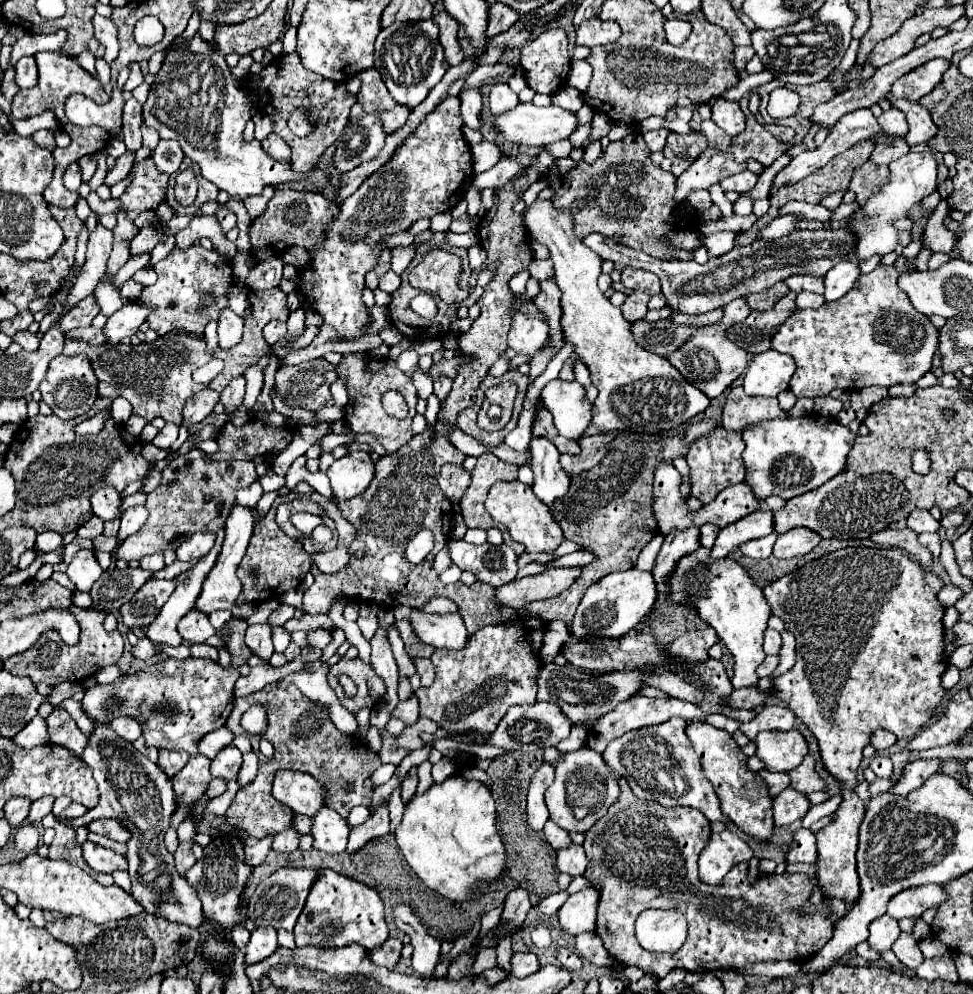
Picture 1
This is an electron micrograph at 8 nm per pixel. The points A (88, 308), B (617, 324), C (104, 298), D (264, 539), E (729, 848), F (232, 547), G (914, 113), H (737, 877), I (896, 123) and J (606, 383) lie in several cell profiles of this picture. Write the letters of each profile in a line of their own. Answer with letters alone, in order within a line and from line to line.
A
B J
C
D
E
F
G
H
I

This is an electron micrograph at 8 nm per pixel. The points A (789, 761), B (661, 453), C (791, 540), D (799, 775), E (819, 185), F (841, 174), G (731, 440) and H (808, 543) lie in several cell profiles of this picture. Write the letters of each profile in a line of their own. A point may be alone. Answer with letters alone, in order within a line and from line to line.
A
B
C H
D
E F
G

